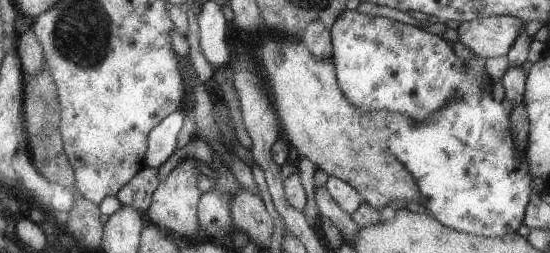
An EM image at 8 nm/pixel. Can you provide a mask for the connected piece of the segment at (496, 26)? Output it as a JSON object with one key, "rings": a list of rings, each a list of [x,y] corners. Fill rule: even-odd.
{"rings":[[[489,16],[462,22],[458,42],[482,57],[506,56],[526,22],[514,16]]]}

